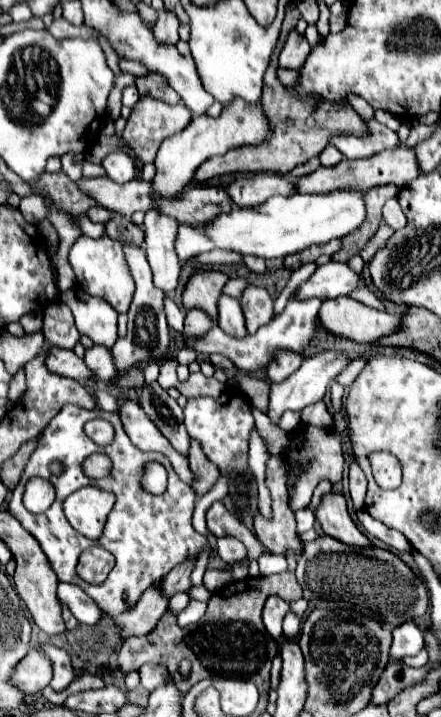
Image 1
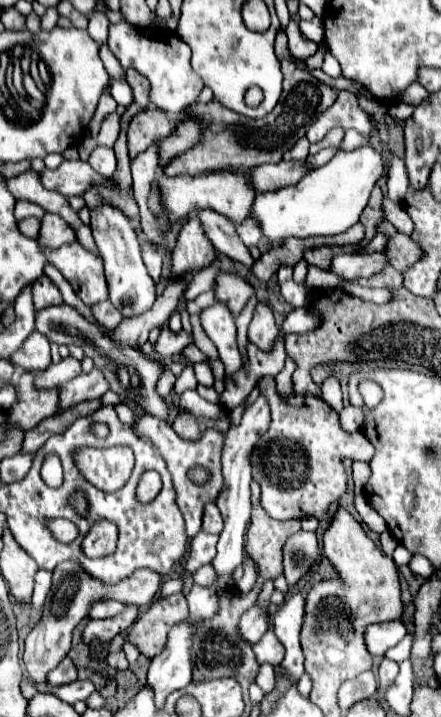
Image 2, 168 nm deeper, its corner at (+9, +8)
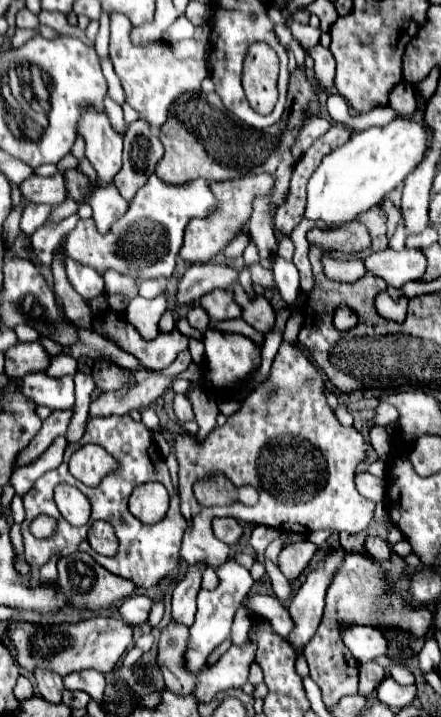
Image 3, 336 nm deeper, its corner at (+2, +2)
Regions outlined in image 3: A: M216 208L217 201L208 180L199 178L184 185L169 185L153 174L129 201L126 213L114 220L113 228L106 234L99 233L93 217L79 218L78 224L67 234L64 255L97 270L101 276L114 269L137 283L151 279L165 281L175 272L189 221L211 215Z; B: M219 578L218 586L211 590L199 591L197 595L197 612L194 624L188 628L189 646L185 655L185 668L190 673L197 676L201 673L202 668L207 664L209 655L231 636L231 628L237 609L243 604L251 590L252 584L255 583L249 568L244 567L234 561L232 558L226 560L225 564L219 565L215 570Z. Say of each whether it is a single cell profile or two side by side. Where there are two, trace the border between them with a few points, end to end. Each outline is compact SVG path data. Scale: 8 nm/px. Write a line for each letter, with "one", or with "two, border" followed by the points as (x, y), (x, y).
A: one
B: one

